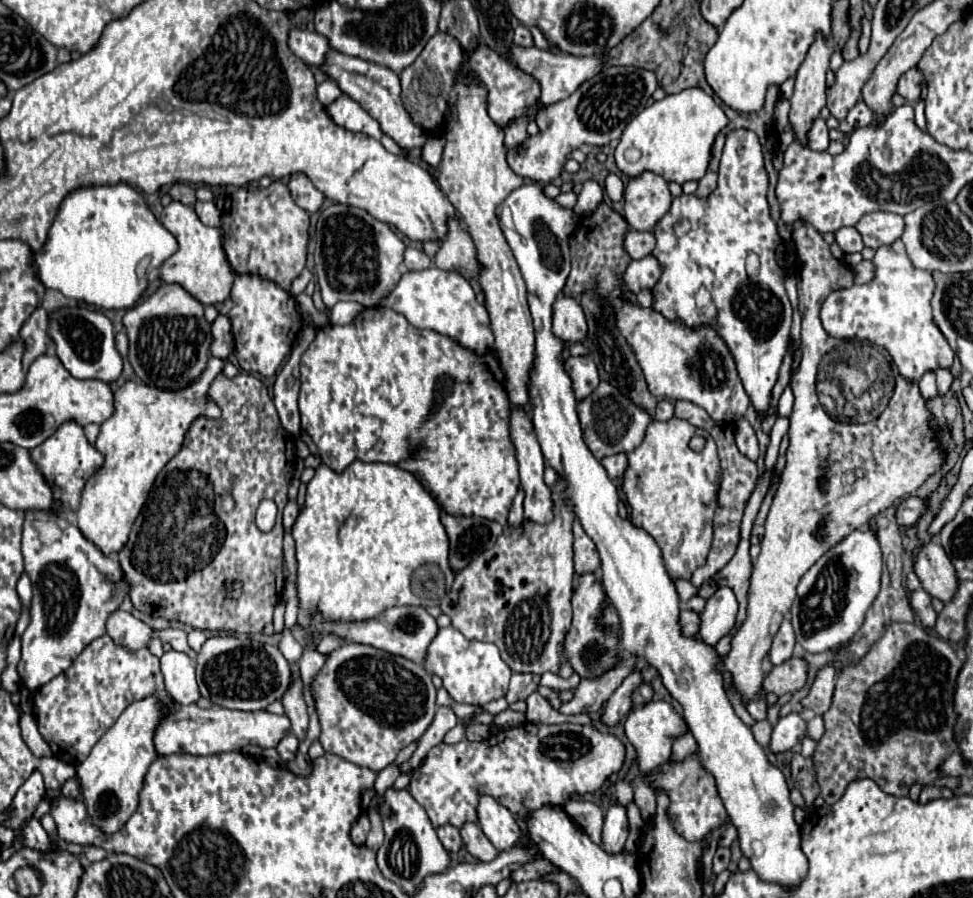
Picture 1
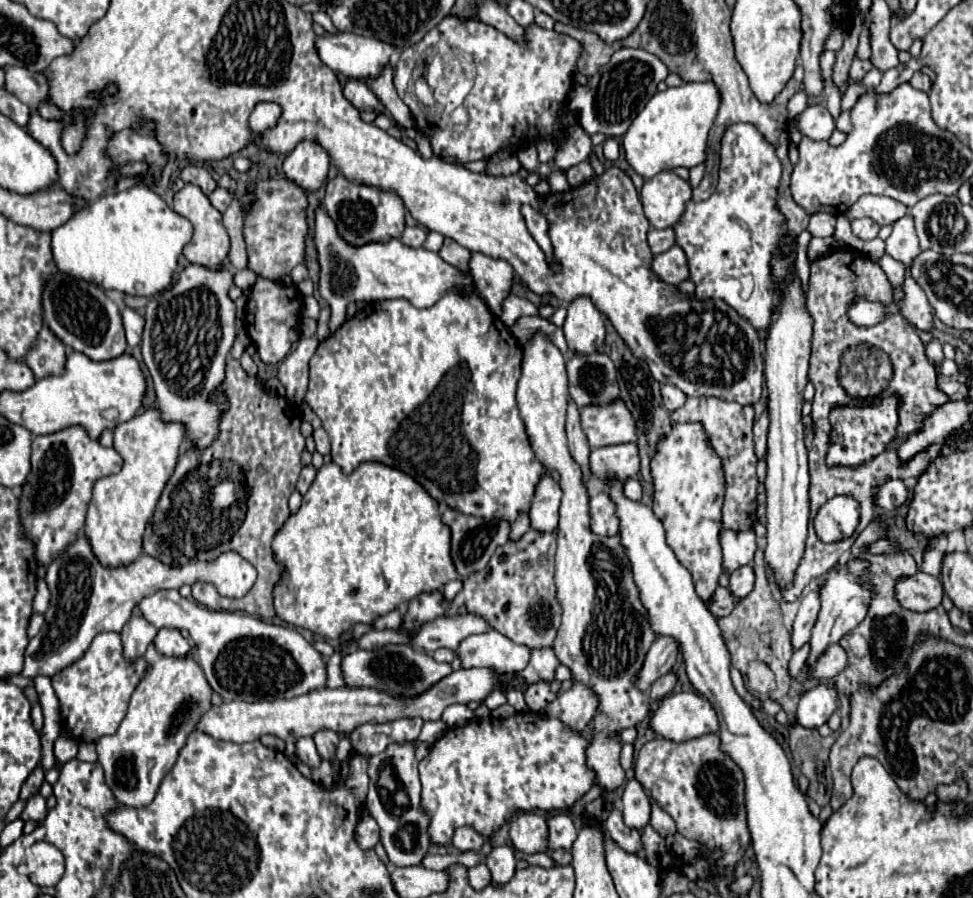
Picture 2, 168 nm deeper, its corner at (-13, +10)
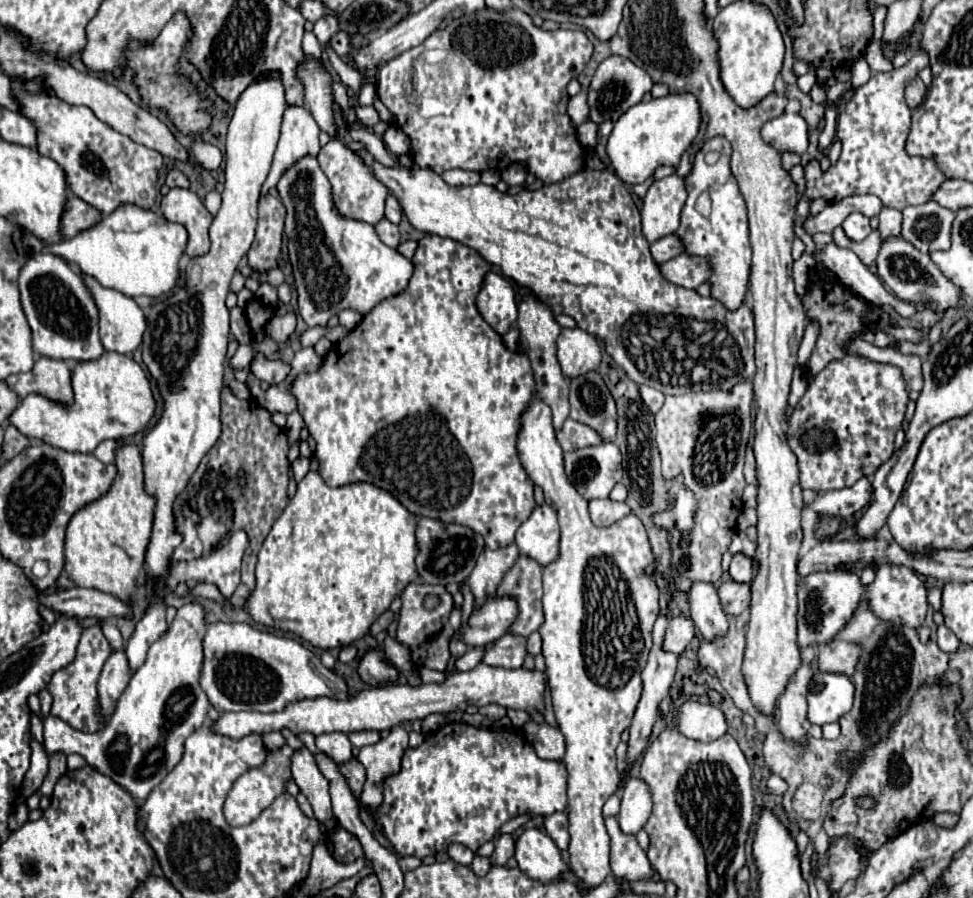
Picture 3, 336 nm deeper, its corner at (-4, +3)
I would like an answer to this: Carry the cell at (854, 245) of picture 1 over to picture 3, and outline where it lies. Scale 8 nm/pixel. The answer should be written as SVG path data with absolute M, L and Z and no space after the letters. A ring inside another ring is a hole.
M859 212L849 214L849 216L845 218L845 222L843 222L843 230L845 230L845 234L847 234L849 240L861 242L861 240L865 240L865 238L869 236L869 232L871 232L869 218L865 218L865 216L859 214Z

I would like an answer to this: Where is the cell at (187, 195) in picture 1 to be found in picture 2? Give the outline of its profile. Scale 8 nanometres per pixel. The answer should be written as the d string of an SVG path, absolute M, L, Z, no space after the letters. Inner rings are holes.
M186 165L186 167L180 171L180 179L182 179L184 183L194 183L194 185L198 185L206 195L210 195L210 193L216 189L216 185L218 185L204 167L196 167L196 165Z

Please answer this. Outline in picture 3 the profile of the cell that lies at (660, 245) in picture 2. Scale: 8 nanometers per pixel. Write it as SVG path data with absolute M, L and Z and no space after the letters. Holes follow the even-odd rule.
M673 234L671 236L663 236L663 238L659 238L659 240L655 240L651 244L651 254L653 254L653 260L657 264L667 262L667 260L671 260L673 256L677 256L681 252L683 252L683 246L681 246L679 238L675 238Z

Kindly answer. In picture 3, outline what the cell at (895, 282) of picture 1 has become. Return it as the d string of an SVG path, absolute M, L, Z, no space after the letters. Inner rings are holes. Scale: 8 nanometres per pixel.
M883 208L881 214L879 214L879 234L881 234L881 240L901 236L901 222L903 222L903 216L901 216L899 210Z

